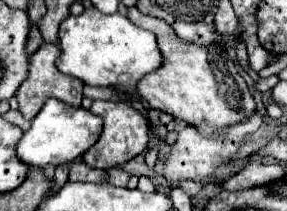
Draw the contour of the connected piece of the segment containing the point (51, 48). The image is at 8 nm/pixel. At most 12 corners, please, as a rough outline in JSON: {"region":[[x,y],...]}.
{"region":[[58,46],[30,56],[16,98],[32,120],[48,98],[80,106],[82,82],[56,68]]}

